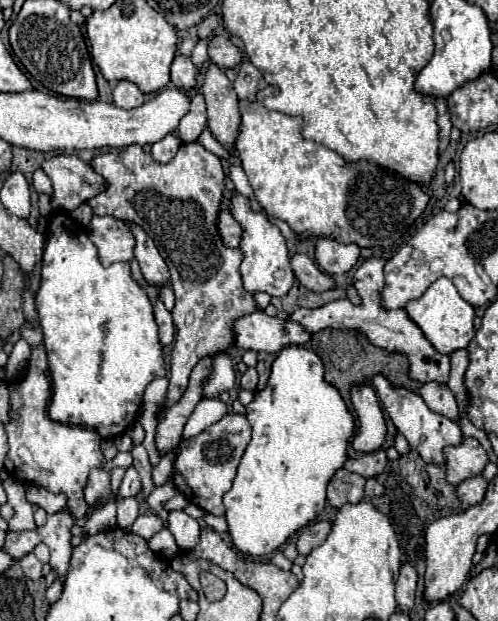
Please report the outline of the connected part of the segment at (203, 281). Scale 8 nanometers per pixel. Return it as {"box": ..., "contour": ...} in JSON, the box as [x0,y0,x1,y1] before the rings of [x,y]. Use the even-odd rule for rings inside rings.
{"box":[88,142,258,420],"contour":[[[198,142],[182,144],[176,158],[168,164],[160,164],[152,160],[152,156],[146,154],[142,146],[138,144],[132,144],[126,150],[114,150],[114,152],[102,154],[94,158],[90,164],[98,174],[102,174],[108,180],[108,190],[100,192],[88,202],[94,214],[98,216],[108,214],[120,220],[140,224],[146,230],[146,234],[156,242],[158,252],[162,254],[162,258],[166,260],[170,268],[170,280],[172,280],[172,288],[176,294],[176,306],[172,308],[172,316],[174,316],[178,334],[176,334],[174,350],[172,350],[170,386],[166,390],[166,400],[156,414],[158,420],[162,420],[166,414],[166,408],[176,404],[186,392],[188,376],[192,368],[196,366],[196,362],[204,356],[214,356],[222,350],[232,348],[234,346],[234,330],[232,330],[234,320],[258,310],[254,296],[242,288],[242,278],[240,278],[242,252],[238,248],[236,250],[226,248],[218,236],[216,218],[218,218],[218,206],[222,200],[222,192],[224,192],[224,170],[222,170],[220,158],[208,152],[206,148],[202,148]]]}

